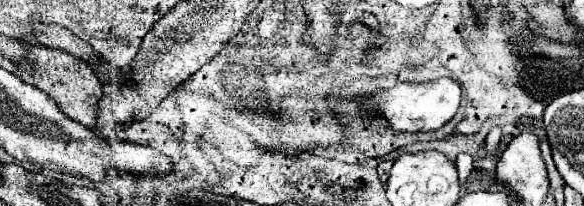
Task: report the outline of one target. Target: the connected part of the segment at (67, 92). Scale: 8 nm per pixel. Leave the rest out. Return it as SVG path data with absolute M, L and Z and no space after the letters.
M26 44L26 58L16 62L16 68L18 68L18 76L26 84L32 84L40 88L44 94L48 94L48 98L54 100L68 118L86 124L88 128L94 128L98 100L102 98L102 84L84 60L74 58L72 54L62 50L46 48L40 44Z

